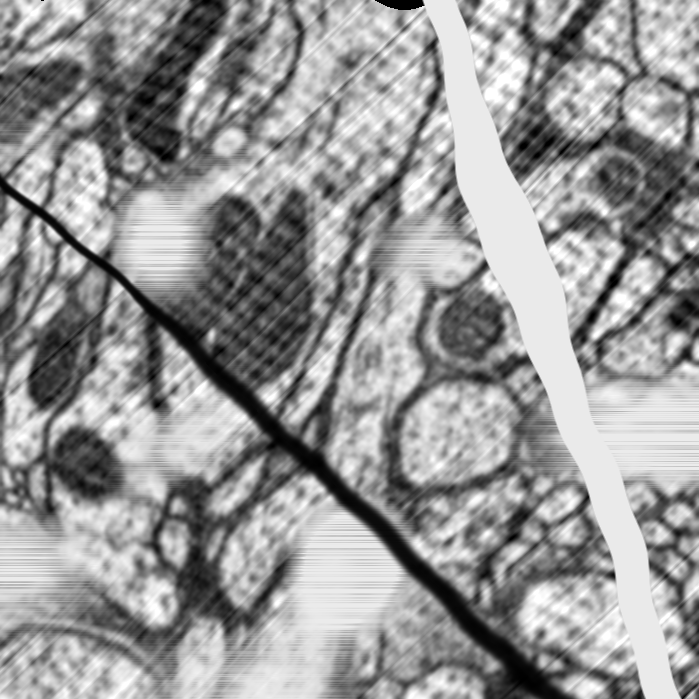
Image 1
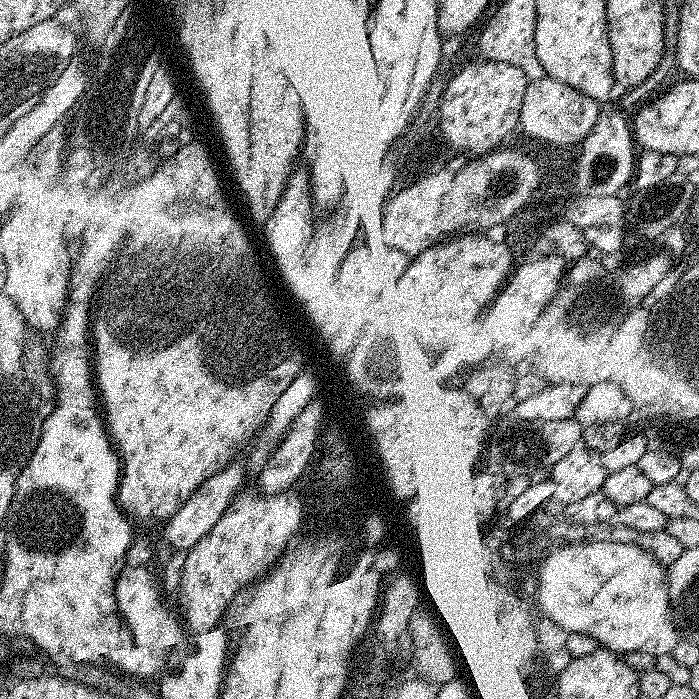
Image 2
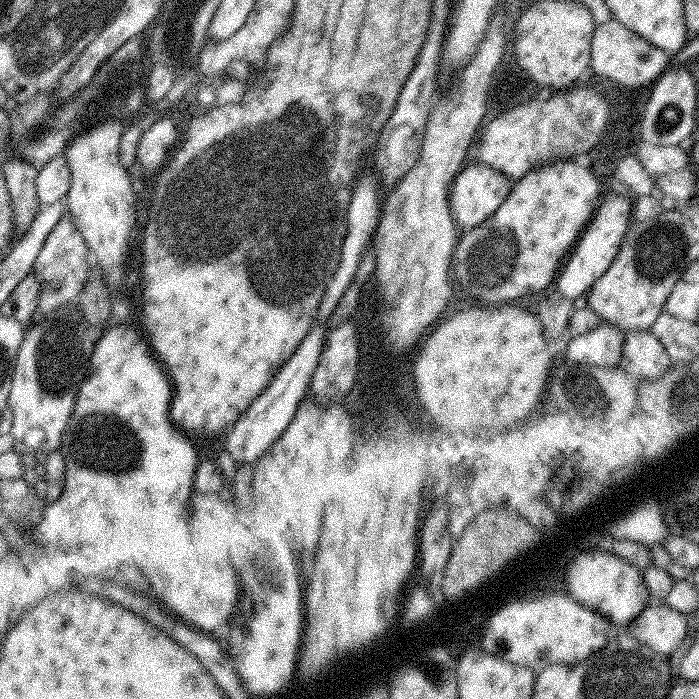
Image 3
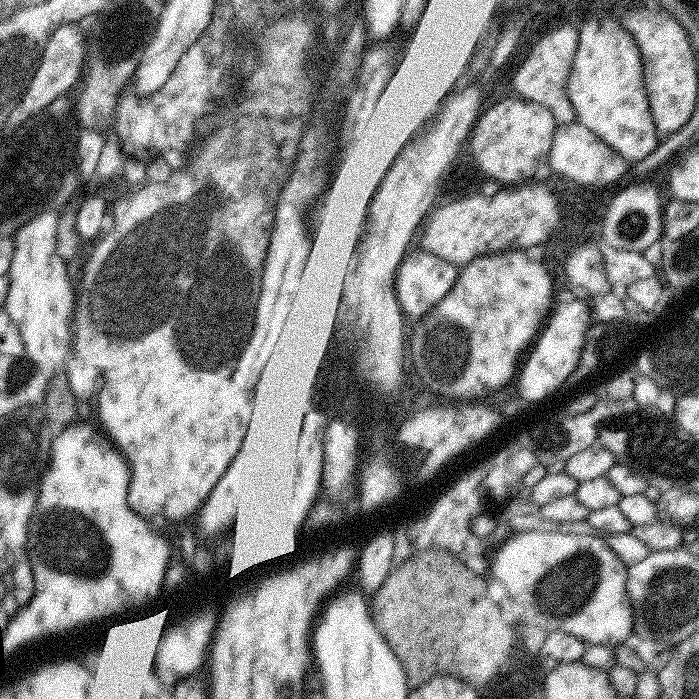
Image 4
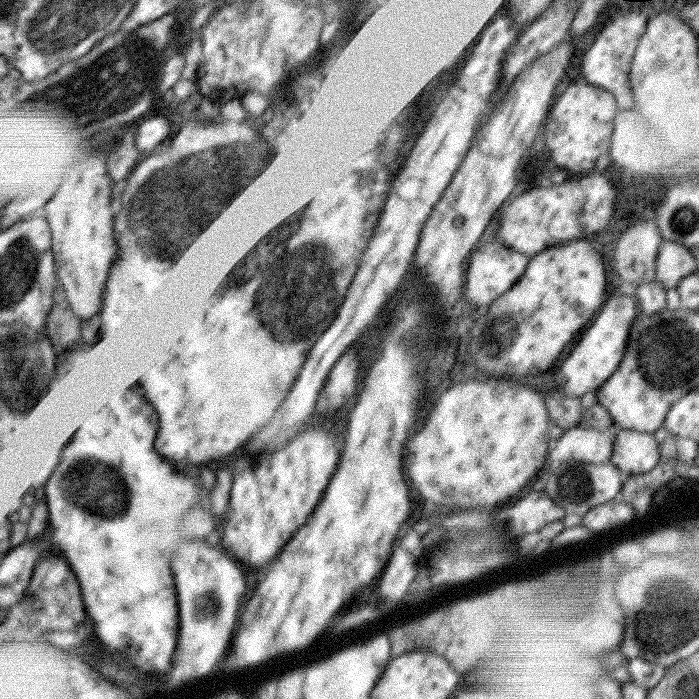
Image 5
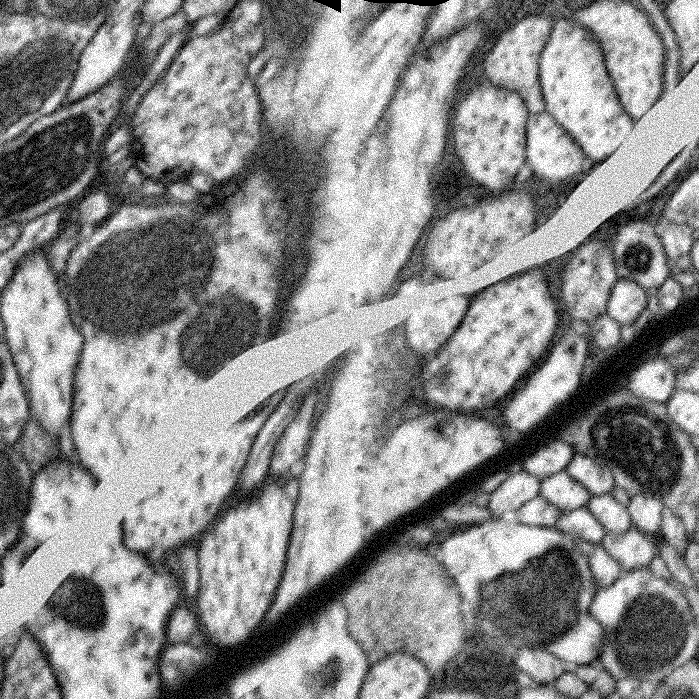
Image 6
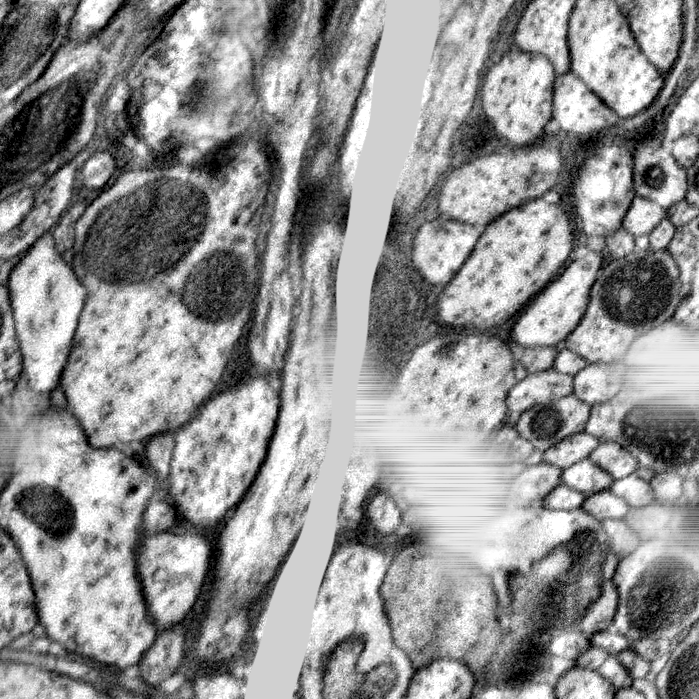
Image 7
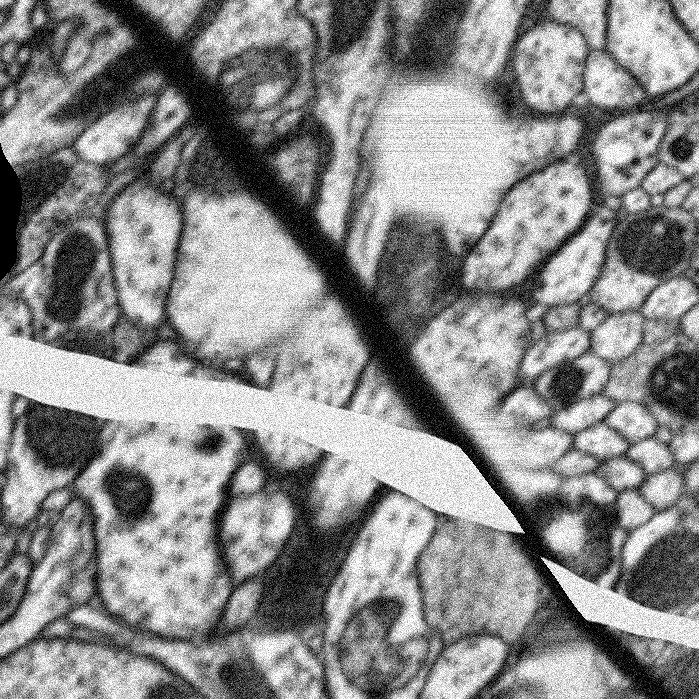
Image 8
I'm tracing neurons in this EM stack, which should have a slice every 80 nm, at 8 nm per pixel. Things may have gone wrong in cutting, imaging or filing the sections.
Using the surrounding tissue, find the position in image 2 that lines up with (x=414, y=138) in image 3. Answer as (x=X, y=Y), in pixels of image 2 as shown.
(x=303, y=222)

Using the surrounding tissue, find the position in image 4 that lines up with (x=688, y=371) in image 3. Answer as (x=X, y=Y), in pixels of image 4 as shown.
(x=616, y=410)

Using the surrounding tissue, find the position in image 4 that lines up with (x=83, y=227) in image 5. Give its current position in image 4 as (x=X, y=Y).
(x=48, y=323)

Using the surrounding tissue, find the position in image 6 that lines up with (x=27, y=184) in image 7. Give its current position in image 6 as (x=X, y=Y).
(x=23, y=213)

